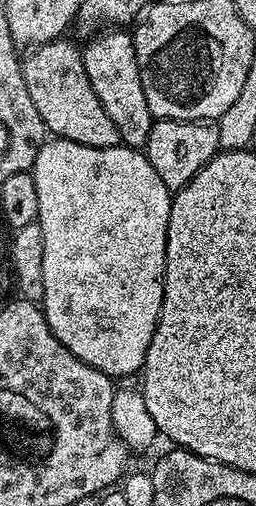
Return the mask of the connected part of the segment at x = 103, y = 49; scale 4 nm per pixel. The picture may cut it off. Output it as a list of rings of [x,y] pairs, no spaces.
[[[107,28],[86,47],[82,47],[85,72],[89,76],[89,84],[93,84],[93,92],[97,92],[97,100],[101,100],[101,108],[109,115],[109,120],[117,124],[119,141],[125,146],[146,147],[151,131],[152,117],[149,104],[145,101],[145,88],[141,88],[141,72],[137,68],[137,52],[135,39],[123,28]]]

